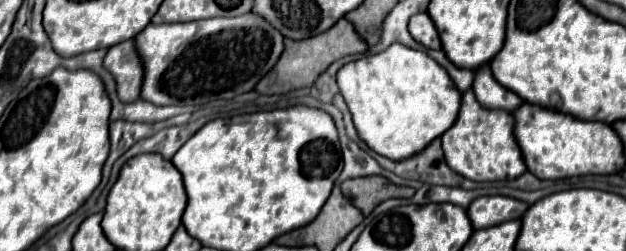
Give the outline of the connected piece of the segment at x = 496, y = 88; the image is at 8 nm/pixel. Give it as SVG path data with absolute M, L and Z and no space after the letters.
M482 65L480 69L474 71L474 83L472 83L474 95L478 97L478 103L486 109L504 109L504 111L514 111L522 99L516 93L508 93L498 81L494 79L490 65Z

